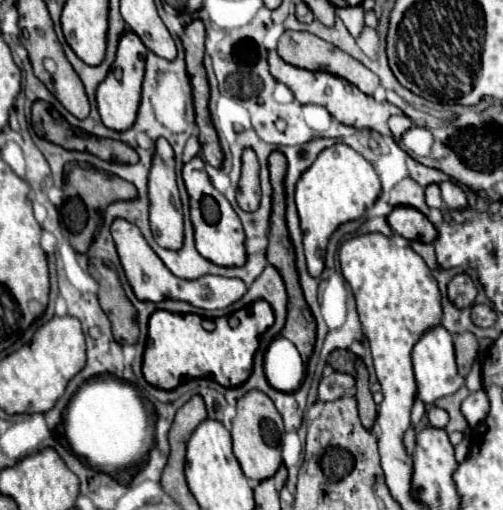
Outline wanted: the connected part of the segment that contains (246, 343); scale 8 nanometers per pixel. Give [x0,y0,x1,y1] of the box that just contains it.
[143,299,273,389]

